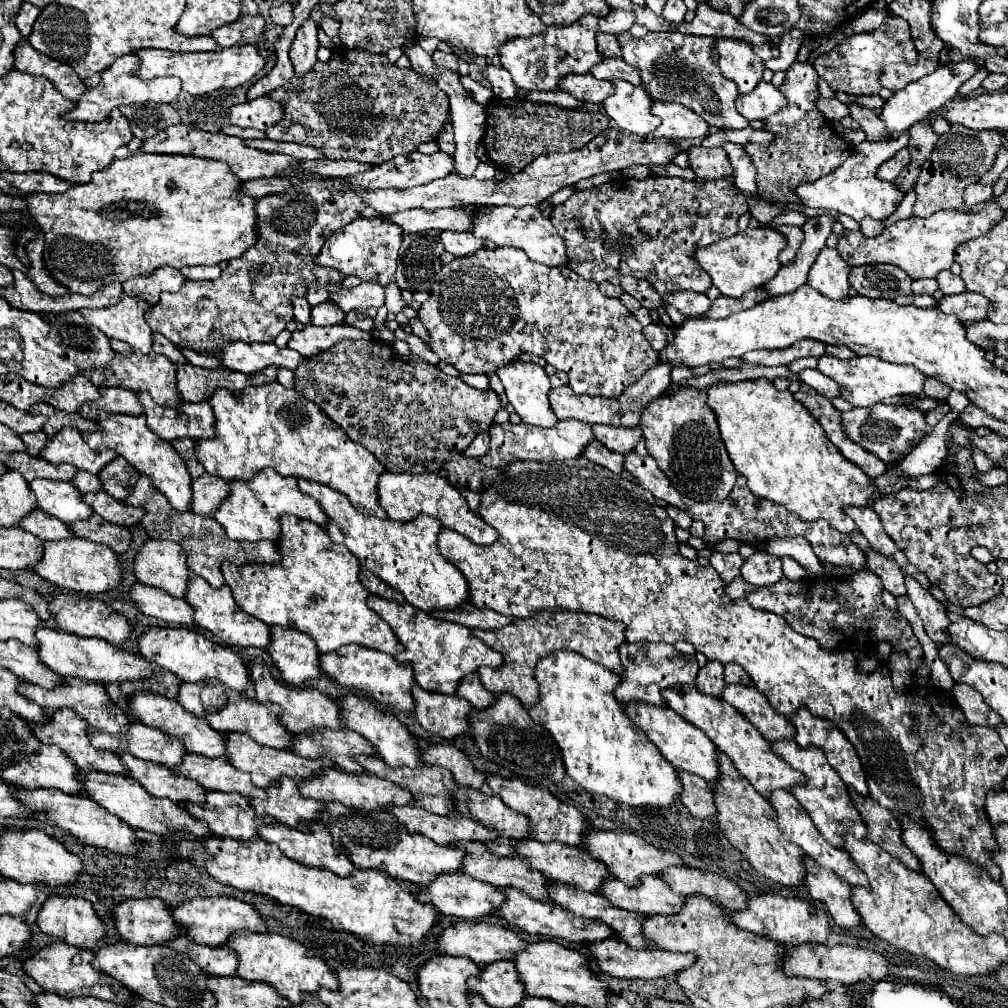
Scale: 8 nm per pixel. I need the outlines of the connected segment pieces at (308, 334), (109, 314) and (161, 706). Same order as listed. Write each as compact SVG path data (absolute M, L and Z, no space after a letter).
M336 324L336 326L304 326L302 330L296 330L292 334L292 338L288 340L288 348L296 350L298 354L302 354L304 358L314 356L322 350L328 350L330 346L334 346L338 340L348 338L348 340L370 340L372 336L364 330L358 330L354 326L346 326L346 324Z
M122 294L116 306L96 310L86 308L80 314L108 338L118 338L148 354L152 348L152 330L144 320L144 312L148 308L148 302Z
M142 692L142 694L132 696L130 710L132 710L132 714L134 714L136 718L142 720L142 724L152 726L152 728L158 728L158 730L162 730L164 734L170 734L170 736L176 736L176 738L184 740L188 752L202 754L202 756L208 756L208 758L226 756L226 734L212 730L206 720L196 718L192 712L184 710L184 708L178 704L178 700L168 700L168 698L158 696L158 694Z

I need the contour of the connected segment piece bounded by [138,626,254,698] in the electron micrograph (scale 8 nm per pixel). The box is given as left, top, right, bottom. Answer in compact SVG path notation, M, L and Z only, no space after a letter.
M154 626L154 628L146 628L146 632L142 632L138 636L138 644L140 644L140 654L148 662L162 666L164 670L176 674L184 682L218 680L220 684L232 688L234 692L246 694L246 698L254 698L252 678L250 678L248 670L244 670L246 666L244 666L244 660L240 658L240 654L236 654L228 646L208 640L204 634L190 632L184 628L158 628L158 626Z

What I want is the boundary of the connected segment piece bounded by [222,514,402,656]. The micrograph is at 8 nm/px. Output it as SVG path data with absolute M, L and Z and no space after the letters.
M286 514L284 518L280 518L280 538L278 538L276 546L282 556L280 562L244 564L244 566L228 564L228 562L222 564L224 582L230 586L232 596L240 608L244 608L248 614L252 614L254 618L262 620L268 626L278 624L278 626L294 628L294 630L308 634L316 642L320 652L332 652L344 644L352 644L352 642L362 644L366 648L382 650L392 656L394 656L394 652L402 650L400 642L394 638L392 628L384 620L380 620L380 616L376 616L374 610L370 610L366 606L370 592L362 586L362 582L358 578L358 572L360 572L358 558L346 546L332 544L322 526Z

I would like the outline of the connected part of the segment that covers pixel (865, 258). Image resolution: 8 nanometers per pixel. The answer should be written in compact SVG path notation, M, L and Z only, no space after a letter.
M992 198L982 212L966 214L966 212L936 212L928 218L908 218L898 220L892 226L888 226L880 236L866 238L862 232L848 232L844 230L838 236L838 252L850 266L862 266L862 264L894 264L910 274L912 280L918 278L934 278L940 270L948 270L954 262L954 250L958 244L976 238L980 234L986 234L994 224L1004 218L1004 210L998 206L998 202Z

